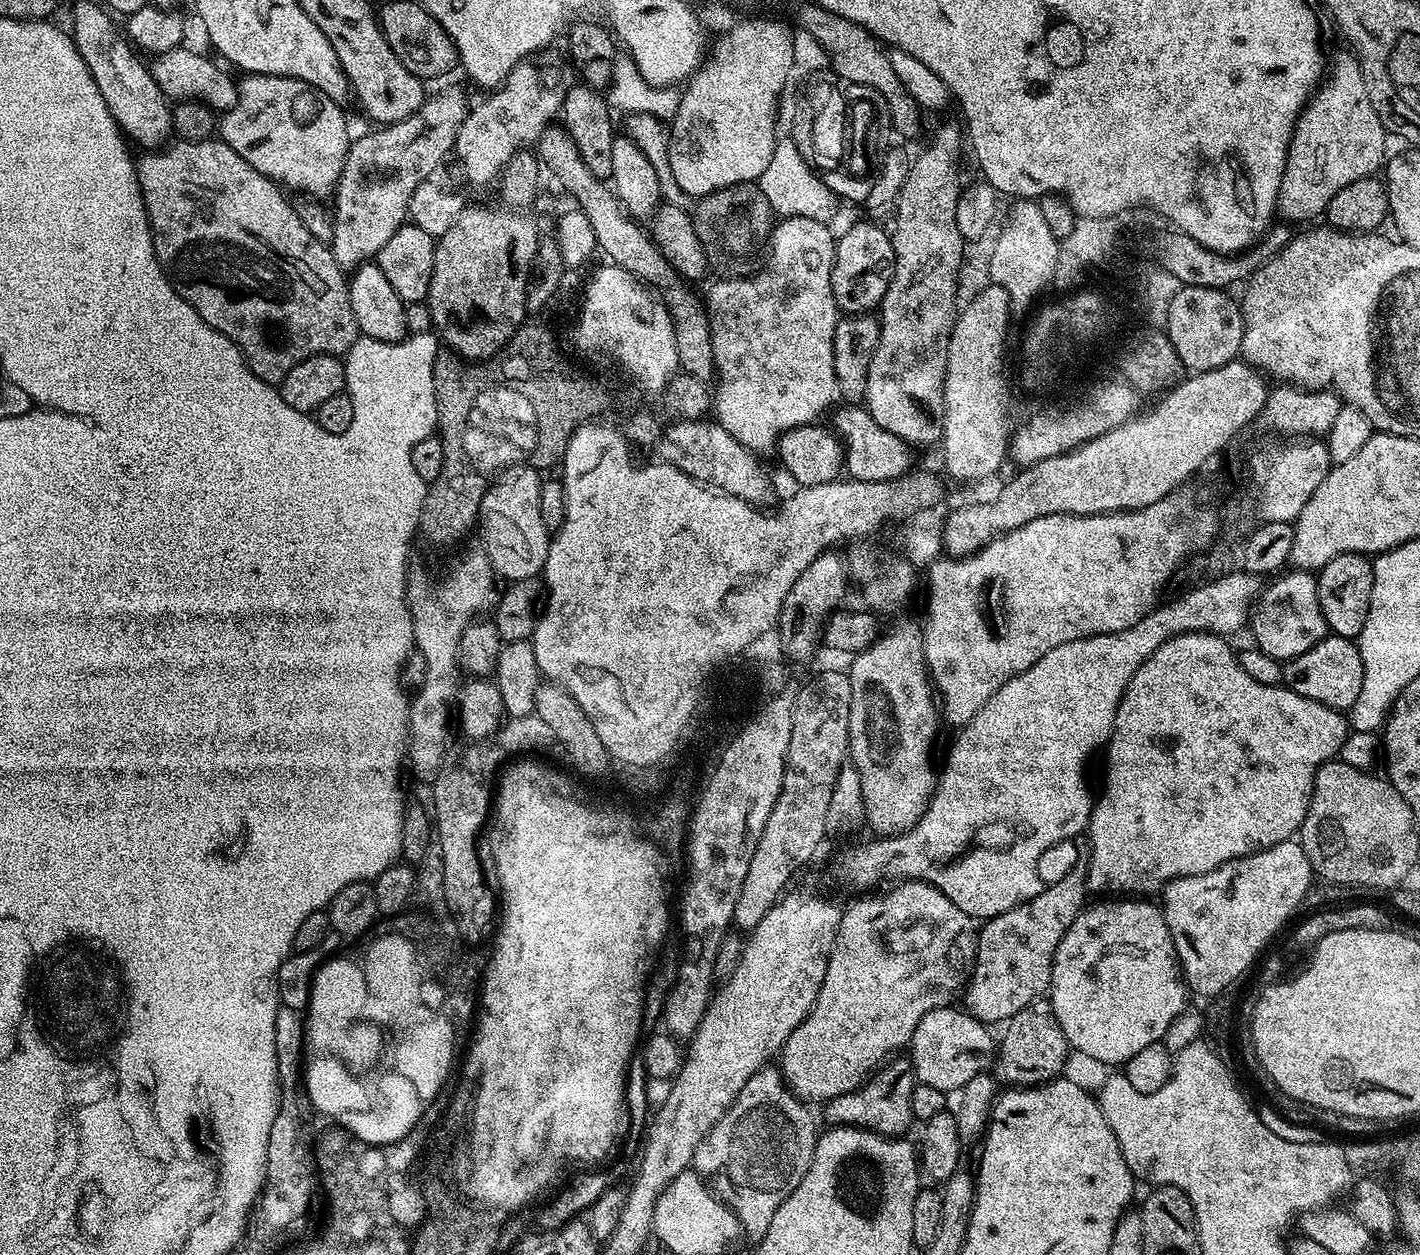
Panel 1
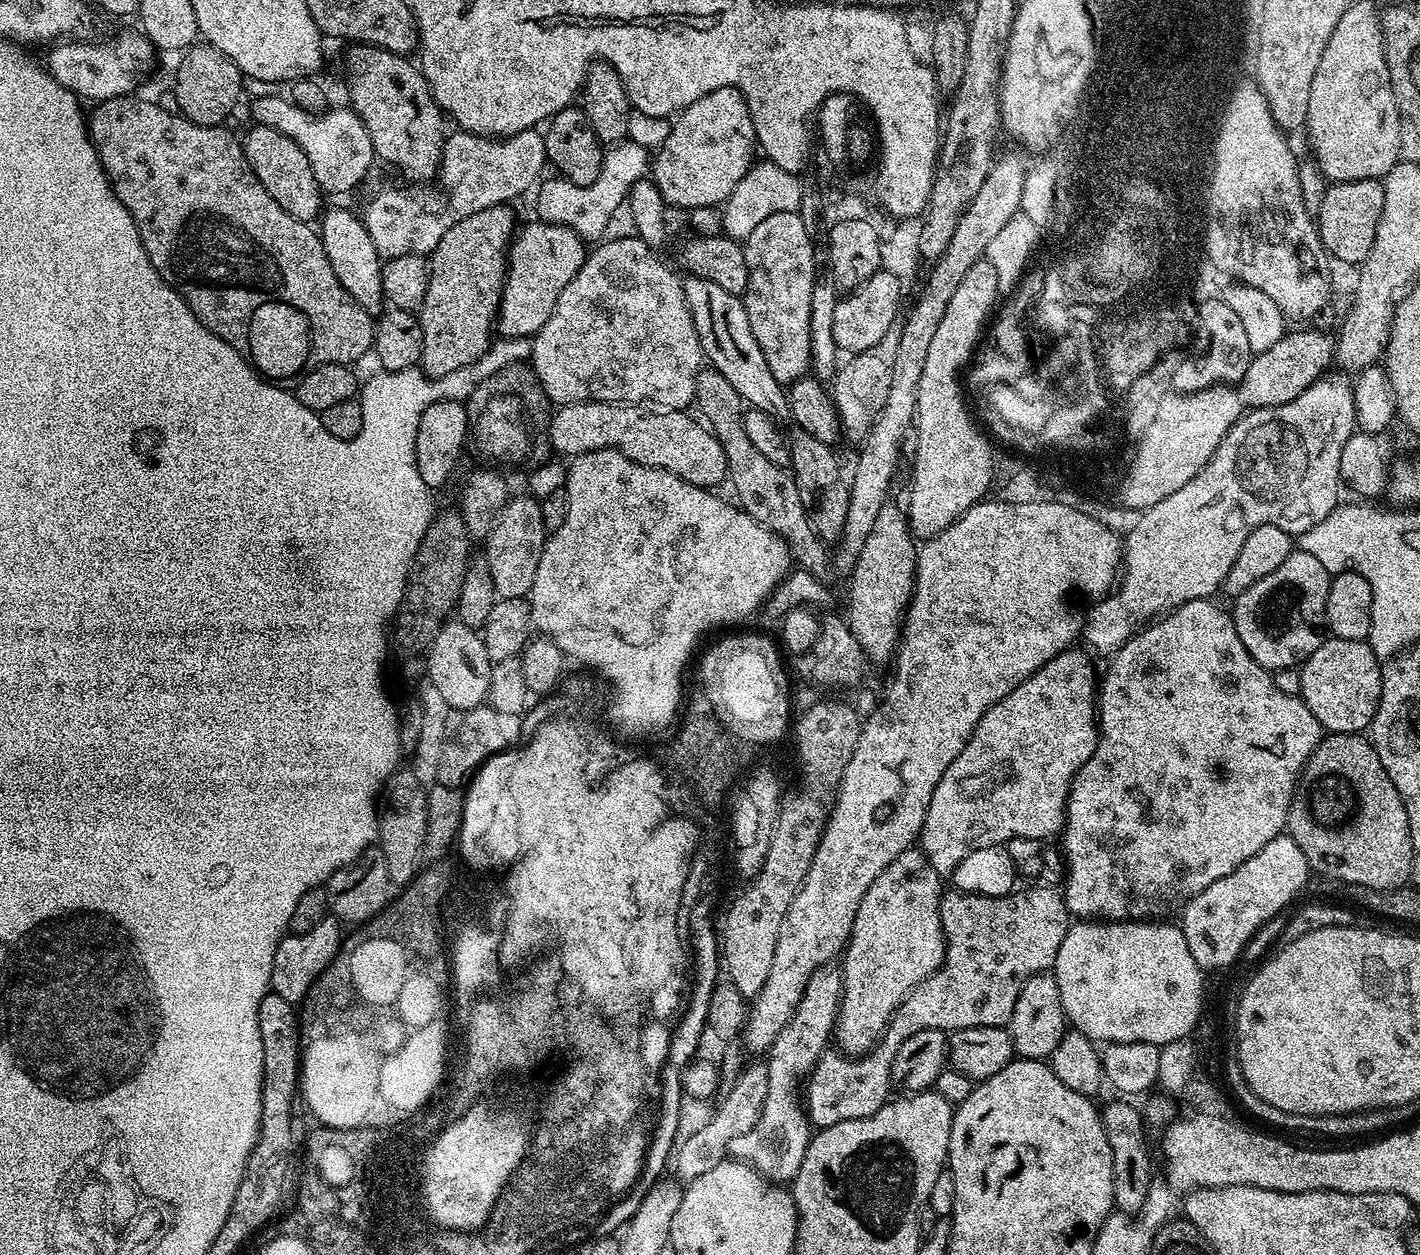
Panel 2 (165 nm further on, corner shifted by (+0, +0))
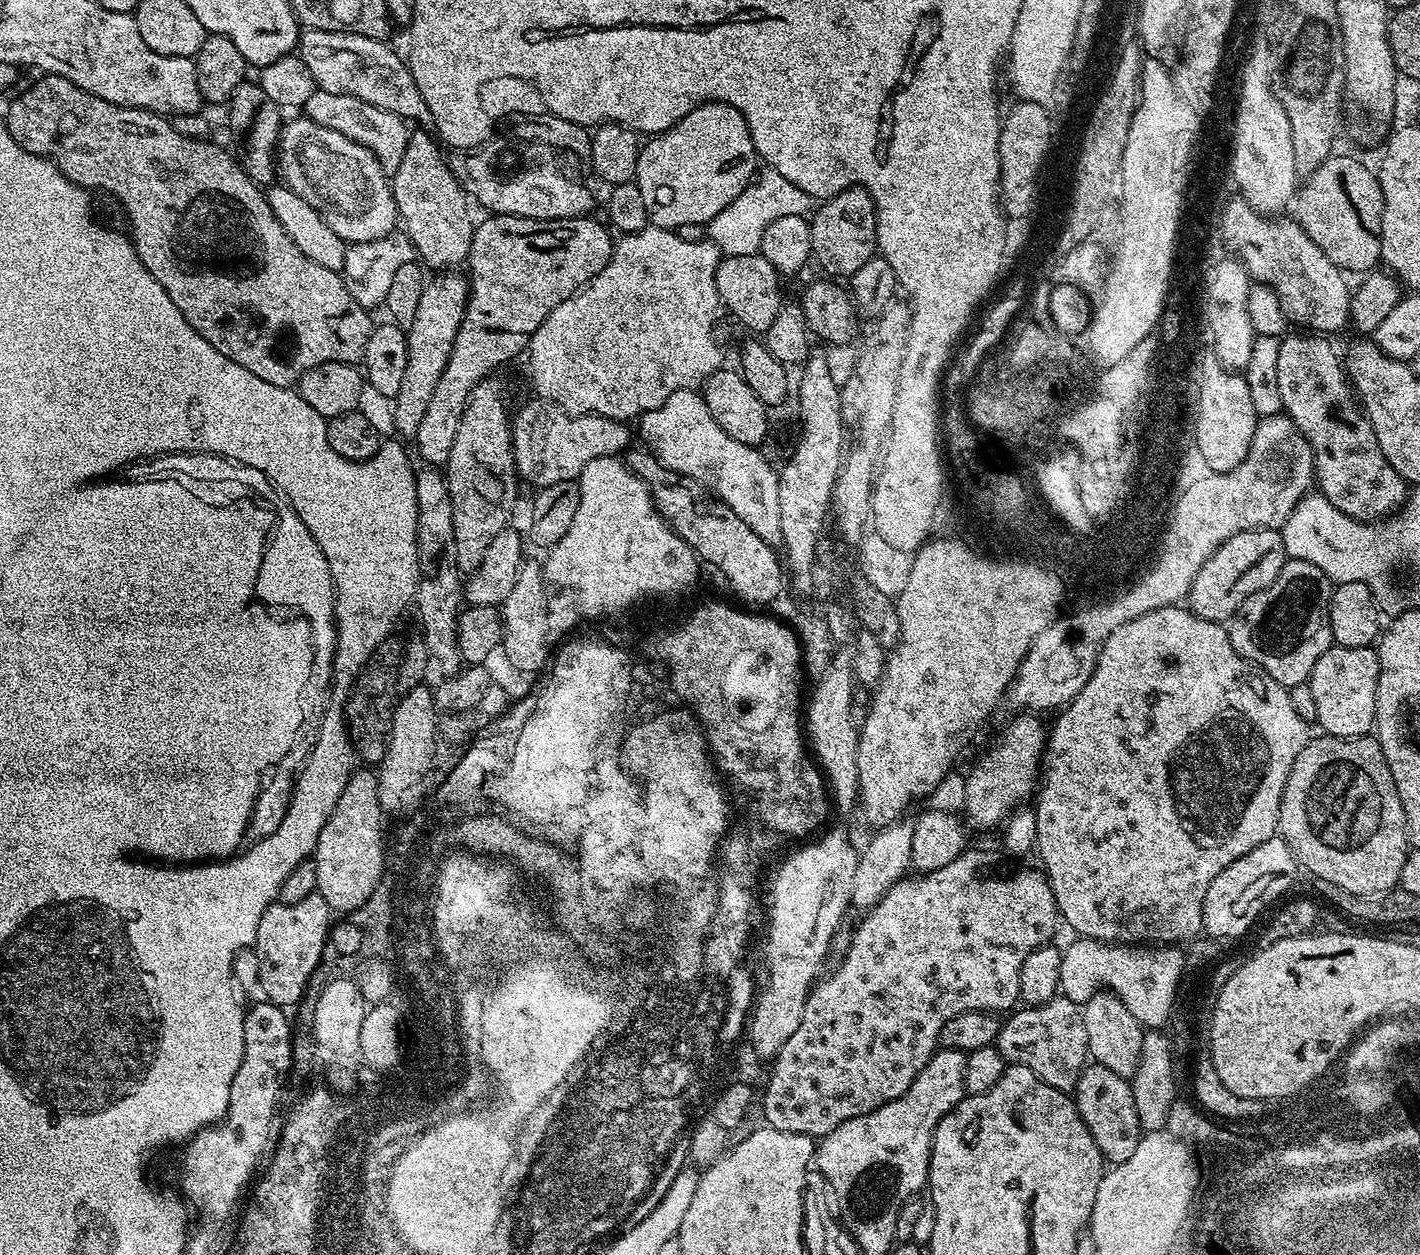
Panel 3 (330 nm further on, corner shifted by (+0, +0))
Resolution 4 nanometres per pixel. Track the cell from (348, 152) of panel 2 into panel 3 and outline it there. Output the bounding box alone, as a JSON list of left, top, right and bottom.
[302,90,410,174]

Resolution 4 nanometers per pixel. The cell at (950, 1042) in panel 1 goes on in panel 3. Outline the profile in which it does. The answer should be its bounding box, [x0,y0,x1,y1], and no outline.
[994,994,1090,1093]

